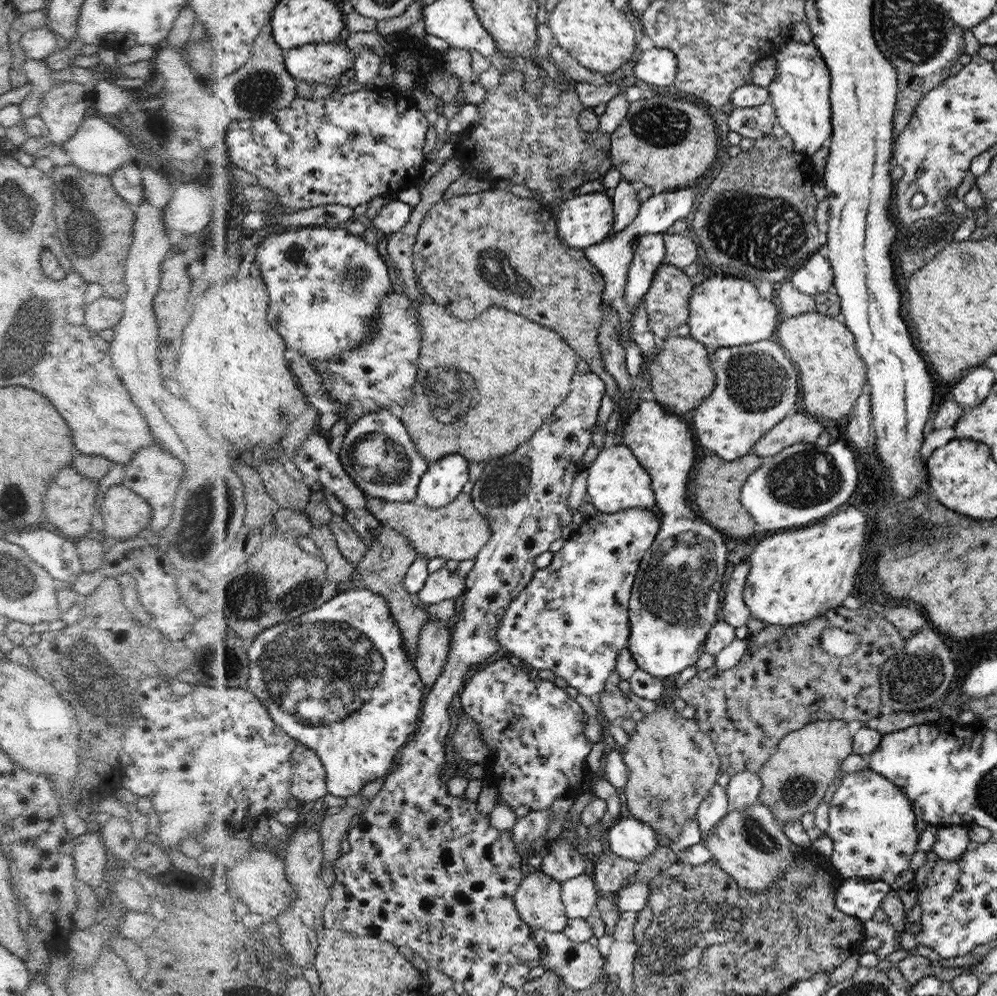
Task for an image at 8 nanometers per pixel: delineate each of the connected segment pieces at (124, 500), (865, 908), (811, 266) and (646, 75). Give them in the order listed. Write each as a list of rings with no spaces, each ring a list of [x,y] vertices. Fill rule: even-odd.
[[[119,483],[108,488],[98,511],[102,514],[103,531],[106,536],[123,540],[145,533],[151,522],[152,507],[147,503],[146,499],[138,496],[136,492],[130,490],[123,483]]]
[[[875,877],[848,878],[837,887],[837,908],[860,920],[870,920],[891,890],[890,884]]]
[[[818,253],[792,276],[790,282],[804,294],[815,295],[826,292],[833,285],[832,265]]]
[[[653,47],[640,51],[634,72],[643,86],[663,88],[674,85],[677,76],[677,55],[667,48]]]

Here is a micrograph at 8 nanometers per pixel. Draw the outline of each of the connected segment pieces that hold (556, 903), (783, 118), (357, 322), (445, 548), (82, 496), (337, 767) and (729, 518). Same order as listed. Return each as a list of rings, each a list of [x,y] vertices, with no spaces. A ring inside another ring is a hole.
[[[530,869],[518,888],[518,911],[536,930],[560,932],[568,926],[562,883],[541,869]]]
[[[789,40],[780,47],[780,51],[773,55],[776,61],[777,69],[774,80],[767,86],[770,95],[770,103],[775,108],[777,122],[784,128],[787,135],[792,139],[792,148],[795,152],[805,156],[813,156],[822,148],[824,142],[832,134],[832,107],[830,100],[831,74],[828,65],[817,45],[804,44]]]
[[[299,227],[261,239],[255,260],[261,264],[260,274],[270,290],[269,319],[285,336],[291,356],[307,355],[314,363],[321,363],[331,356],[352,351],[360,343],[375,337],[375,316],[394,291],[390,268],[384,262],[378,245],[368,244],[362,235],[352,234],[343,227]]]
[[[470,491],[463,492],[452,504],[444,508],[432,508],[428,504],[421,505],[415,501],[394,502],[369,495],[368,498],[369,509],[374,516],[407,536],[421,555],[430,556],[430,561],[438,556],[459,562],[472,560],[480,554],[481,548],[492,535],[492,525],[474,505]]]
[[[64,468],[60,470],[58,478],[46,492],[44,500],[44,512],[46,518],[58,528],[60,534],[64,537],[76,539],[84,538],[84,534],[90,532],[92,528],[92,517],[96,512],[94,502],[98,492],[98,481],[96,479],[78,474],[74,468]]]
[[[343,589],[336,598],[329,600],[328,603],[323,604],[320,608],[299,616],[298,619],[278,624],[274,628],[262,632],[251,643],[251,679],[249,689],[265,702],[266,707],[279,725],[282,725],[301,743],[316,750],[327,769],[331,794],[345,799],[349,796],[358,795],[372,780],[386,777],[392,770],[395,770],[403,748],[410,742],[410,737],[414,736],[421,727],[420,712],[423,712],[422,702],[424,702],[424,696],[427,693],[427,686],[418,669],[417,661],[414,661],[414,657],[410,655],[410,651],[406,647],[406,638],[405,634],[402,633],[402,626],[398,625],[389,600],[384,595],[370,589]]]
[[[705,452],[700,457],[694,471],[694,478],[690,480],[690,488],[692,488],[691,500],[694,504],[694,510],[700,510],[702,520],[706,520],[708,524],[712,524],[714,528],[718,528],[726,535],[732,536],[750,536],[754,534],[754,518],[750,516],[749,511],[741,504],[740,492],[749,476],[756,472],[764,459],[750,452],[734,462],[724,462],[722,457],[716,456],[709,452]],[[734,470],[736,470],[736,486],[734,486]]]

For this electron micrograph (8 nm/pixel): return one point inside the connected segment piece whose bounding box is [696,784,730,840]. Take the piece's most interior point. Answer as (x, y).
(715, 806)

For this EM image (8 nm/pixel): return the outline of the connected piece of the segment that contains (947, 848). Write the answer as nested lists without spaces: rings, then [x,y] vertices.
[[[946,825],[938,827],[934,833],[936,839],[932,850],[942,861],[960,859],[972,844],[967,826]]]

